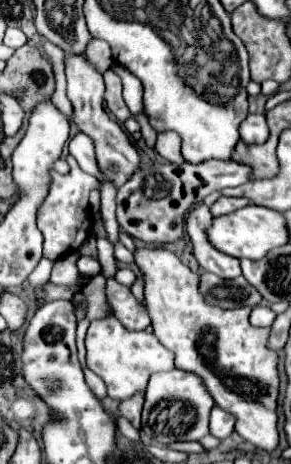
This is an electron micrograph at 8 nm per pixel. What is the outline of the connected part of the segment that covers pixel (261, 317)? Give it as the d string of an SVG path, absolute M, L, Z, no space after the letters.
M263 304L255 306L255 308L251 310L251 316L249 316L249 322L251 322L253 326L259 326L259 328L269 328L269 326L273 324L273 320L275 320L273 310L271 310L269 306L263 306Z

